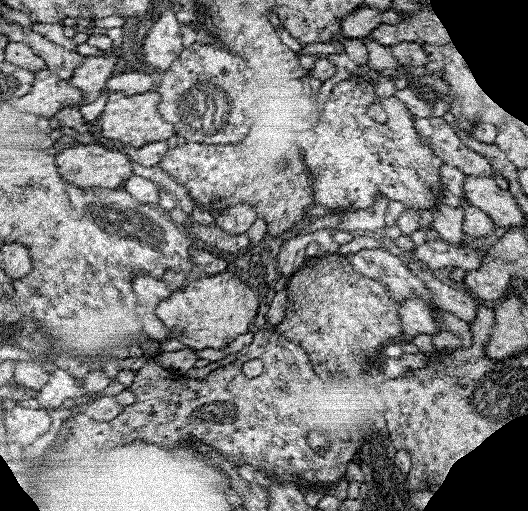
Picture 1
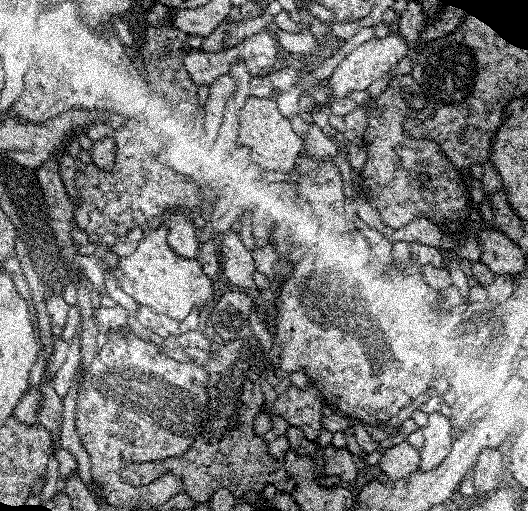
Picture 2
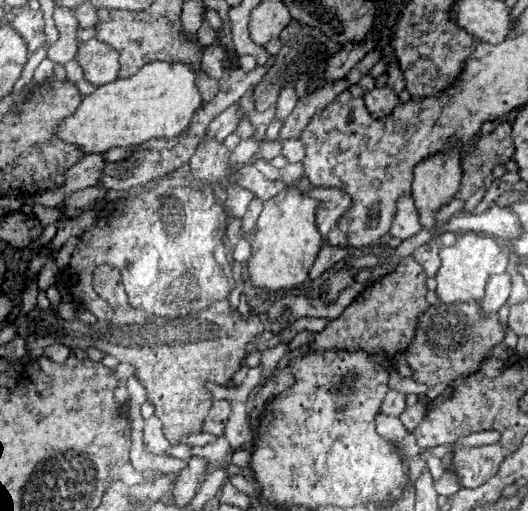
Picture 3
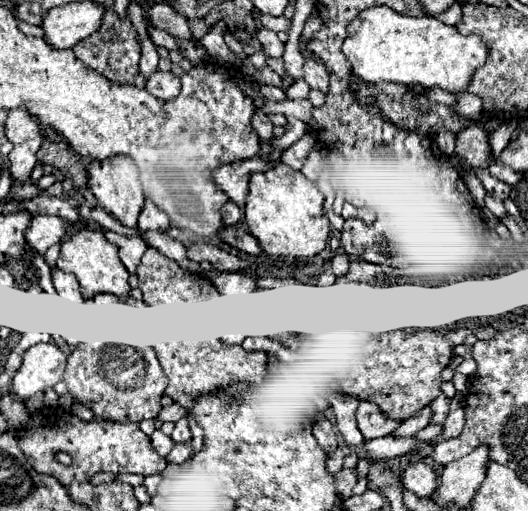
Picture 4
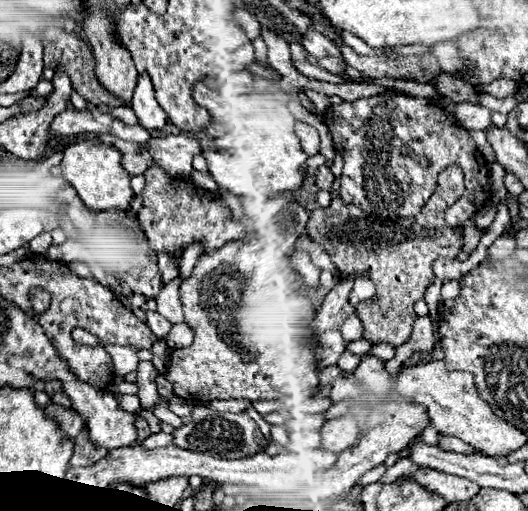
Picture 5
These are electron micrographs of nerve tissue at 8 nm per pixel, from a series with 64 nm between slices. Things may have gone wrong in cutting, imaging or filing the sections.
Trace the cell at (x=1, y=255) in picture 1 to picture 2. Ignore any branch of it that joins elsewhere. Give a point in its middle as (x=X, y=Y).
(x=103, y=152)

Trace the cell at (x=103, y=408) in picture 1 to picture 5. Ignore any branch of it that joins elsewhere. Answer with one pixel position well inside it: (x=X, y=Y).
(x=314, y=43)

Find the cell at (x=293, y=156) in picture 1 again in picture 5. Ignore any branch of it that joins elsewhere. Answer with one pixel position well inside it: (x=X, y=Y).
(x=173, y=212)

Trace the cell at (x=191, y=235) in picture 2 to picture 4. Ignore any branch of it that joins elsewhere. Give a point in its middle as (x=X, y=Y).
(x=232, y=178)

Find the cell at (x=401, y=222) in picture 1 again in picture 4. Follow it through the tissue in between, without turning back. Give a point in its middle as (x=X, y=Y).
(x=346, y=479)

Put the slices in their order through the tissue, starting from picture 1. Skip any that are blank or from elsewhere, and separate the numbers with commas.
1, 4, 3, 5, 2

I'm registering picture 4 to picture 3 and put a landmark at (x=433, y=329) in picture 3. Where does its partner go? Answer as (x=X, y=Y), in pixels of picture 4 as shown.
(x=136, y=362)

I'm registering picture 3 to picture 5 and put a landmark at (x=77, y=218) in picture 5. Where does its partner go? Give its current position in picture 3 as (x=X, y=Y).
(x=487, y=316)

